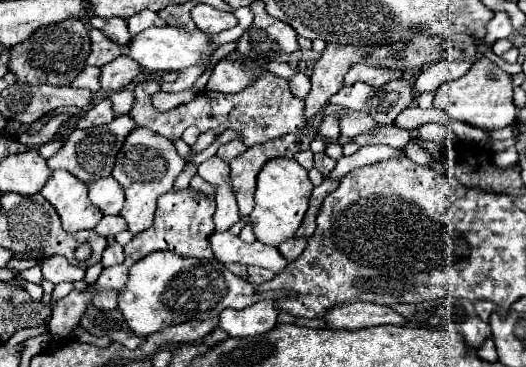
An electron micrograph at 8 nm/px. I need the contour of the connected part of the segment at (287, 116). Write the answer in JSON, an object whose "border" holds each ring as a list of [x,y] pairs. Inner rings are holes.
{"border":[[[265,73],[253,85],[243,89],[241,93],[225,95],[225,93],[215,93],[215,91],[203,91],[191,103],[173,107],[163,113],[153,107],[155,81],[137,83],[133,93],[135,93],[135,103],[133,103],[129,115],[133,117],[137,127],[147,127],[147,129],[171,139],[171,141],[179,139],[187,127],[195,125],[195,127],[199,127],[199,131],[213,129],[215,133],[221,133],[225,129],[235,129],[243,135],[245,147],[253,147],[257,143],[265,143],[269,139],[283,137],[287,133],[297,133],[307,123],[303,101],[291,95],[287,79],[277,77],[273,73]]]}

